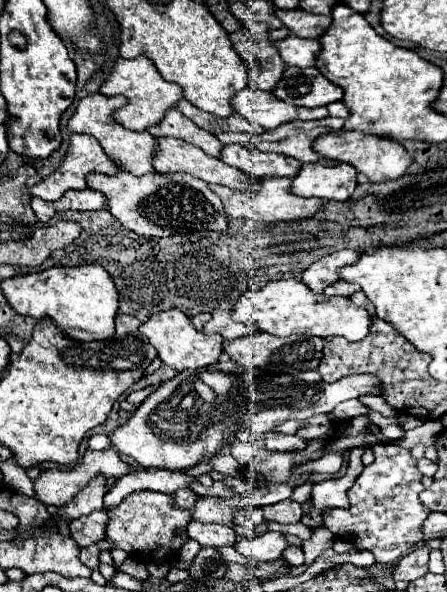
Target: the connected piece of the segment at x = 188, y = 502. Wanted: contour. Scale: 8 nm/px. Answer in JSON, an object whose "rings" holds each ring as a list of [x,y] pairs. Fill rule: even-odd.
{"rings":[[[177,490],[173,496],[175,496],[175,504],[179,508],[191,510],[195,506],[195,502],[197,502],[197,494],[193,490]]]}

